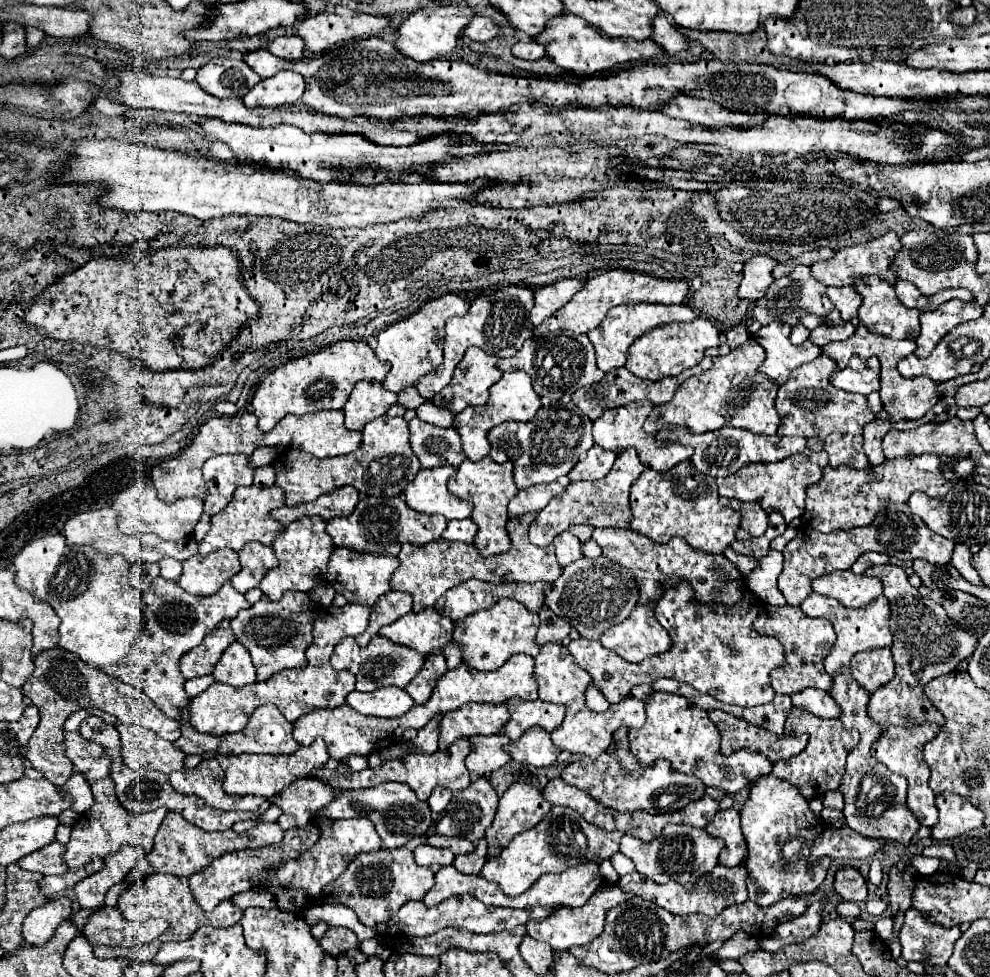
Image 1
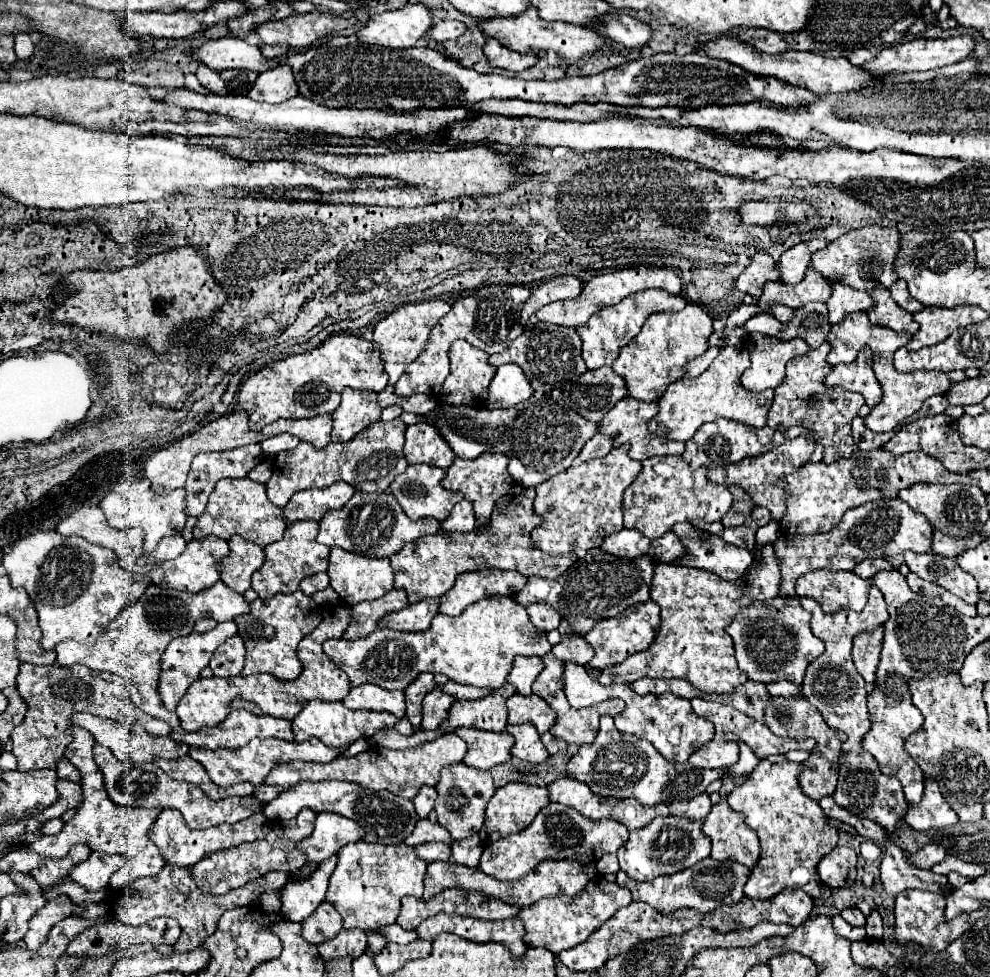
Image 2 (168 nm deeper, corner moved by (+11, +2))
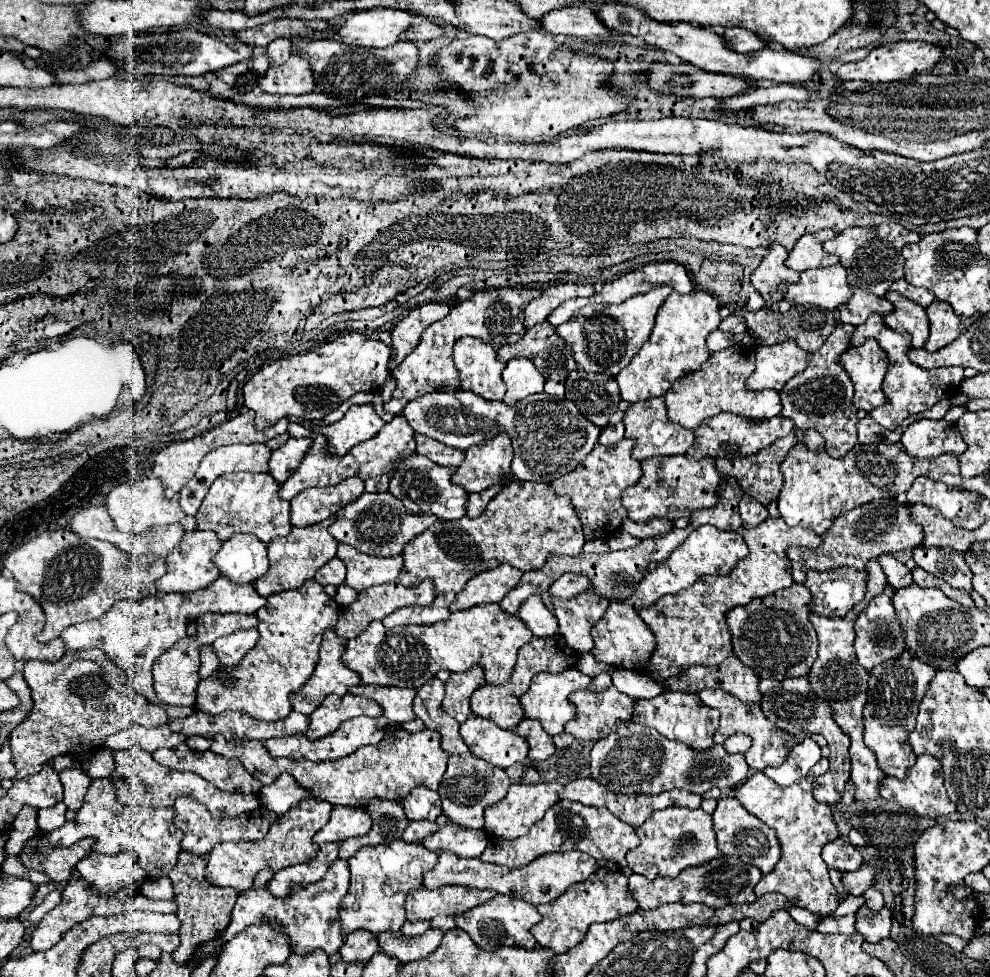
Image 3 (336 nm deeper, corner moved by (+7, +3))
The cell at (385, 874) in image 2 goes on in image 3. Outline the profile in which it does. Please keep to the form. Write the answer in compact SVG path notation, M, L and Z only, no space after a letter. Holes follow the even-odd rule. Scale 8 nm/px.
M395 840L387 846L365 846L349 858L351 884L341 900L339 916L343 934L355 930L369 930L373 934L397 932L405 924L405 896L409 890L419 890L423 886L423 874L437 864L437 852L429 852L423 844L409 844L405 840Z

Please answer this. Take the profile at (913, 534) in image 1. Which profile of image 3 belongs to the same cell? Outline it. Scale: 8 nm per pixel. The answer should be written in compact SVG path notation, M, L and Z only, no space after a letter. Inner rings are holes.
M893 498L871 500L865 506L849 510L837 518L833 528L823 536L819 548L789 548L787 556L791 562L791 574L797 584L805 582L809 570L825 572L839 566L851 566L863 570L869 560L891 554L905 548L917 548L923 544L923 528L911 516L911 506L907 502L897 502Z

